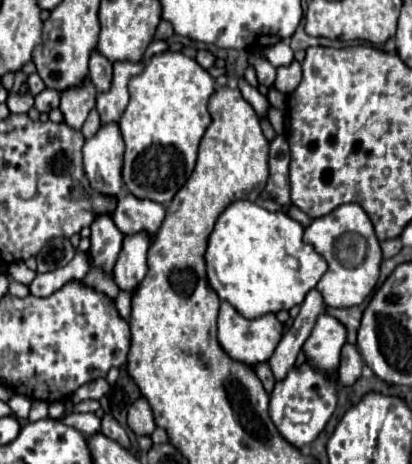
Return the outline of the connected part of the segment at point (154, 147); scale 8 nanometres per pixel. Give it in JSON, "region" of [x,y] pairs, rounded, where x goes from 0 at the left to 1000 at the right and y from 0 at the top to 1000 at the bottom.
{"region":[[[432,110],[364,123],[350,153],[316,170],[316,222],[286,265],[306,308],[296,381],[316,416],[403,442],[456,390],[476,356],[481,308],[515,261],[500,231],[519,179],[500,149]]]}

